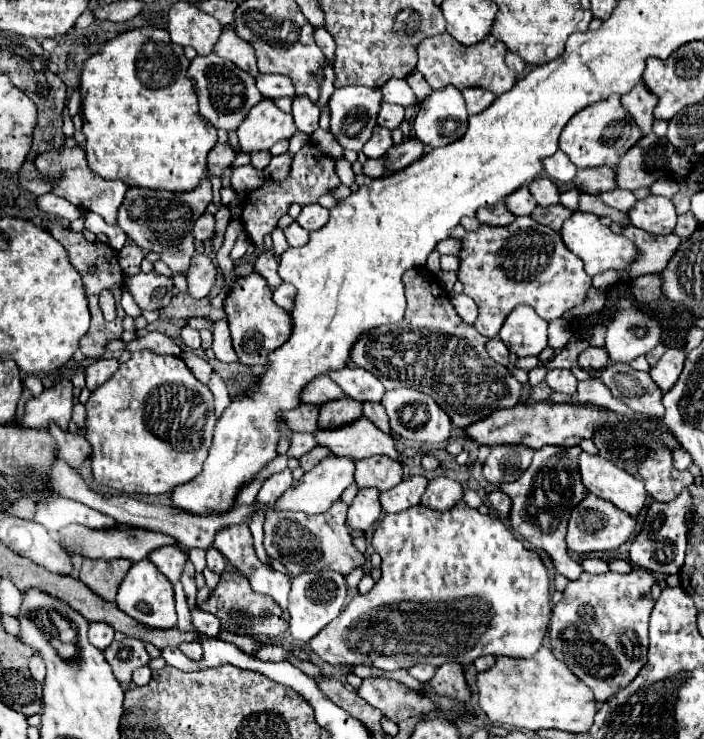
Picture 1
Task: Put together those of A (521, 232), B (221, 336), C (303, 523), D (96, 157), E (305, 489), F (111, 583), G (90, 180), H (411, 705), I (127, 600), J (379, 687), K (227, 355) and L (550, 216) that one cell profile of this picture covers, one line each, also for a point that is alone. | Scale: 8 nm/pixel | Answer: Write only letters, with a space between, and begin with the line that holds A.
A
B K
C
D
E
F
G
H J
I
L

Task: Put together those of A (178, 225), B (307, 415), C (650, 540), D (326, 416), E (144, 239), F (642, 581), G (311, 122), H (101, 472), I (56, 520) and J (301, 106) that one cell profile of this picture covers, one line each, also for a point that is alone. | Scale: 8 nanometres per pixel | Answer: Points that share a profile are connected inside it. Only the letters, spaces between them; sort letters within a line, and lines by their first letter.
A E
B
C
D
F
G J
H
I

